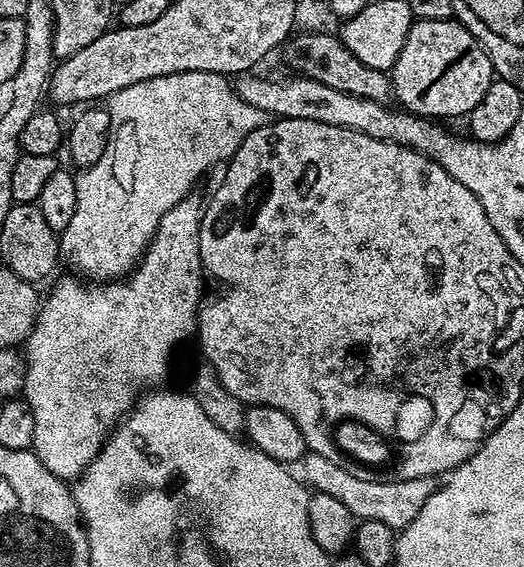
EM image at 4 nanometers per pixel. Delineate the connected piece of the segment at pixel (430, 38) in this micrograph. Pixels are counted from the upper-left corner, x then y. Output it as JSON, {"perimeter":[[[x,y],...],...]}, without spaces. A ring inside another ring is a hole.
{"perimeter":[[[456,18],[447,21],[418,19],[411,25],[407,41],[403,41],[403,53],[399,53],[393,66],[391,95],[406,111],[434,121],[446,121],[456,115],[468,116],[469,111],[483,101],[483,93],[487,93],[494,78],[489,54]]]}

